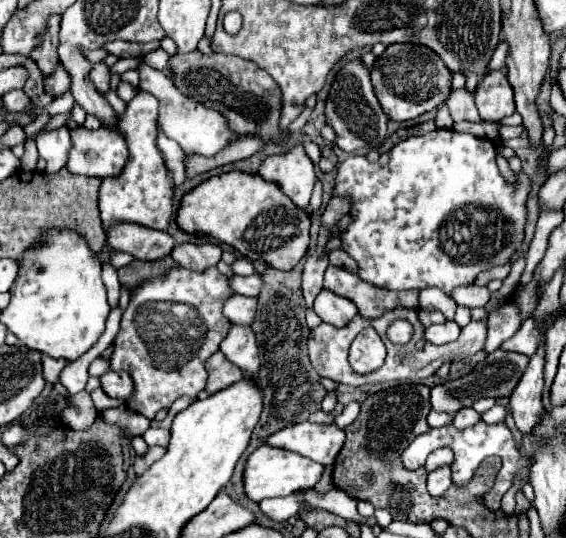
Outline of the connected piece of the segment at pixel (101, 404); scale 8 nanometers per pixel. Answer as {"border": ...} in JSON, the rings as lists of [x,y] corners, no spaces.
{"border":[[[101,388],[93,390],[93,392],[91,392],[91,398],[93,398],[93,402],[95,402],[95,408],[97,408],[97,410],[107,410],[107,408],[117,408],[117,406],[121,406],[121,402],[119,402],[119,400],[109,398]]]}

